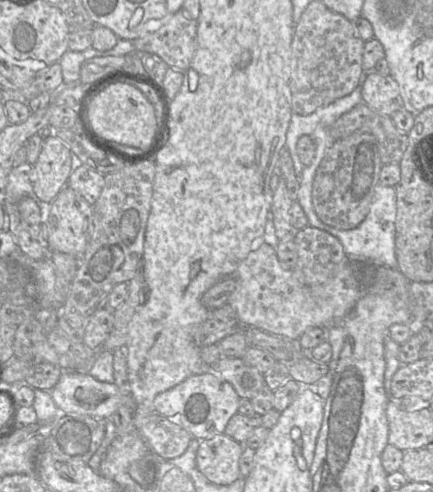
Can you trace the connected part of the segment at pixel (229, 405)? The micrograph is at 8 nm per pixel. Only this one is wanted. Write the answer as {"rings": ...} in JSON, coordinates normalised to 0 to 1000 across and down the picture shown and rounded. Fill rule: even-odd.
{"rings":[[[499,758],[446,762],[365,801],[356,815],[358,835],[432,874],[446,890],[471,894],[517,880],[529,852],[550,839],[554,807],[538,785],[510,770]]]}

